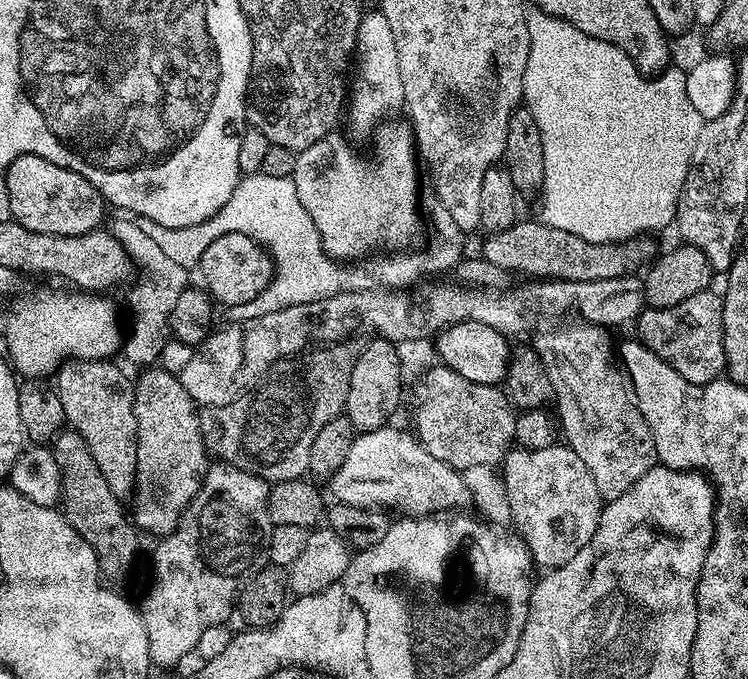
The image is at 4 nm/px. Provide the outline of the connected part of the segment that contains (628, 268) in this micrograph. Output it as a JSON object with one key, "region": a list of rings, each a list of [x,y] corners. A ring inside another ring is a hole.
{"region":[[[539,219],[523,220],[511,224],[506,230],[491,233],[484,244],[483,259],[494,262],[494,266],[509,274],[521,272],[524,278],[590,282],[639,273],[657,255],[656,244],[652,241],[655,239],[648,234],[618,244],[595,244],[578,238],[578,234],[552,228]]]}

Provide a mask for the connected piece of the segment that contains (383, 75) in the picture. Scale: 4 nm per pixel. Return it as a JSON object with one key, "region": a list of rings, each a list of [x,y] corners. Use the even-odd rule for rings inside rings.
{"region":[[[379,10],[365,11],[360,18],[358,34],[356,35],[356,51],[354,53],[354,76],[356,81],[350,84],[350,103],[346,108],[346,120],[356,132],[371,133],[381,122],[387,121],[404,102],[404,91],[402,90],[402,70],[398,70],[398,46],[394,46],[394,34],[386,23],[386,14]]]}

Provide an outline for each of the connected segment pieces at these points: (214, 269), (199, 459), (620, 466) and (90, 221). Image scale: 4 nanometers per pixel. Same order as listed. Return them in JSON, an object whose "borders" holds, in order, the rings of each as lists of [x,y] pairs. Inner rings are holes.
{"borders":[[[[221,232],[213,235],[199,253],[200,276],[203,287],[217,305],[225,304],[228,308],[243,309],[272,281],[272,256],[264,251],[254,238],[246,238],[246,234],[237,232]]],[[[148,366],[134,380],[134,414],[136,415],[136,441],[138,462],[136,463],[136,487],[130,497],[130,519],[141,533],[149,532],[155,538],[169,536],[178,526],[180,515],[188,509],[188,503],[198,494],[202,474],[210,467],[210,456],[204,447],[202,420],[196,417],[198,405],[186,394],[179,375],[167,372],[161,366]]],[[[561,323],[559,325],[561,328],[557,332],[541,331],[535,337],[537,340],[536,344],[534,343],[534,350],[538,358],[542,358],[542,366],[546,366],[546,374],[550,374],[559,431],[561,433],[564,431],[563,439],[568,447],[574,450],[574,454],[578,454],[578,458],[582,458],[586,470],[590,470],[594,478],[594,486],[598,486],[601,497],[609,501],[626,494],[626,490],[630,490],[630,486],[634,486],[634,482],[638,482],[642,474],[646,474],[658,464],[656,447],[654,438],[650,434],[650,426],[646,426],[642,414],[636,409],[636,401],[626,387],[621,373],[617,369],[617,373],[612,369],[614,344],[612,348],[612,340],[608,337],[611,335],[598,324],[575,323]]],[[[22,154],[10,162],[3,175],[6,190],[10,190],[12,219],[28,230],[56,236],[80,235],[104,224],[104,197],[90,182],[86,182],[86,178],[82,178],[82,174],[74,174],[74,170],[66,170],[34,154]]]]}

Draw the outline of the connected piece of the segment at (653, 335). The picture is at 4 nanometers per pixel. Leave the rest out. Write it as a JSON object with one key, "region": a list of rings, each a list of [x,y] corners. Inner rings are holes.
{"region":[[[712,290],[694,294],[694,298],[686,298],[686,302],[678,302],[678,306],[665,308],[645,307],[634,321],[635,335],[662,358],[686,382],[709,384],[712,380],[721,379],[724,366],[724,327],[722,326],[722,310],[724,301]]]}

